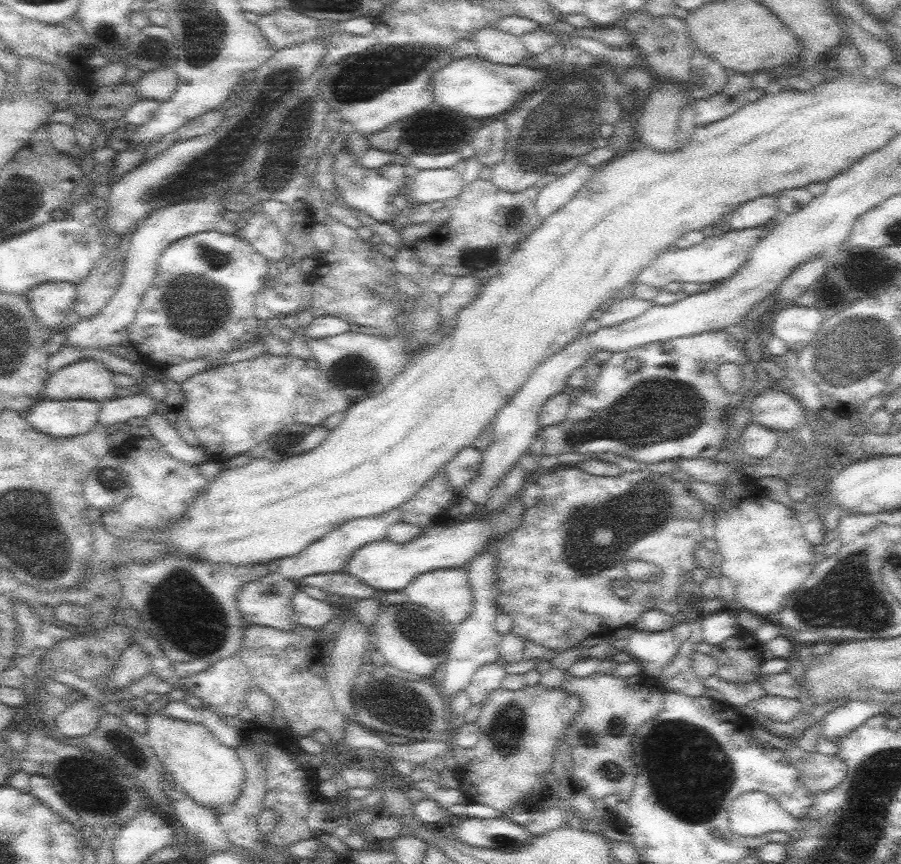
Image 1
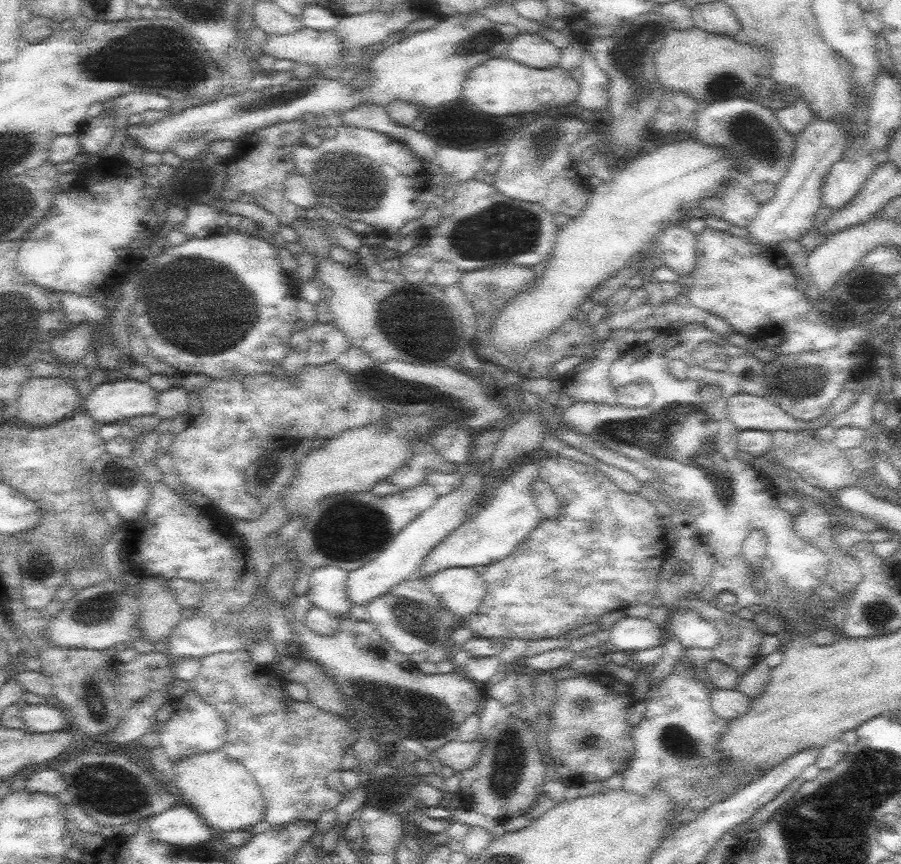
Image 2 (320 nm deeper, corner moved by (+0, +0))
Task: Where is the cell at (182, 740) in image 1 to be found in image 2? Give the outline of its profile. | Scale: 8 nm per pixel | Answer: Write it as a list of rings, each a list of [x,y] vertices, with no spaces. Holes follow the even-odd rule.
[[[222,747],[172,763],[168,780],[184,794],[180,798],[186,798],[203,822],[214,830],[250,830],[264,821],[267,805],[254,776],[242,763],[228,756]]]

